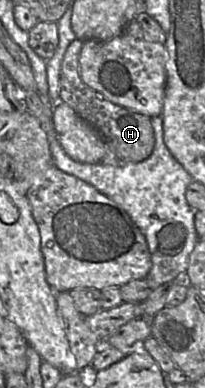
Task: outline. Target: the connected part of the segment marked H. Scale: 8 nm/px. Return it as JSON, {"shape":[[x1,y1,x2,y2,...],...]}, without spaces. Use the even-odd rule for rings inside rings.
{"shape":[[75,39,64,53,59,75,59,101,71,107,101,135,104,142,104,155,100,163,118,167,147,159,154,147,151,118,108,101,83,83,79,75,82,45,83,40]]}

